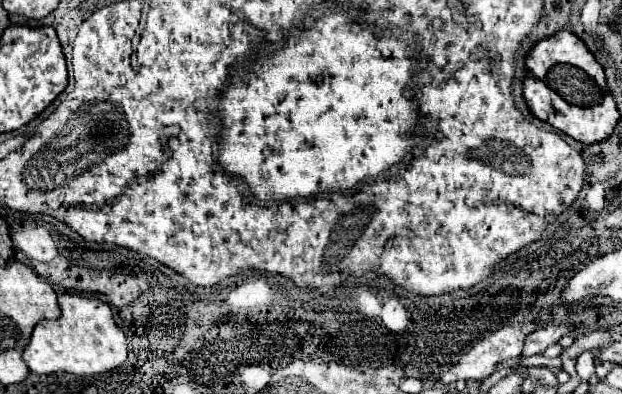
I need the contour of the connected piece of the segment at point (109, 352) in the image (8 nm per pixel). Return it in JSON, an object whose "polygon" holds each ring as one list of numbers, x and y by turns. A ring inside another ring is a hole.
{"polygon":[[64,293,58,297,58,303,60,303,62,315,54,321,40,321,34,327,28,347,24,349,24,361,32,373,66,371,66,373,80,375,80,377,82,375,98,375,98,373,106,373,126,361,126,355,128,355,126,337,124,337,124,331,120,329,120,325,116,325,110,305,106,301,96,299,96,297,82,297,76,293]]}

